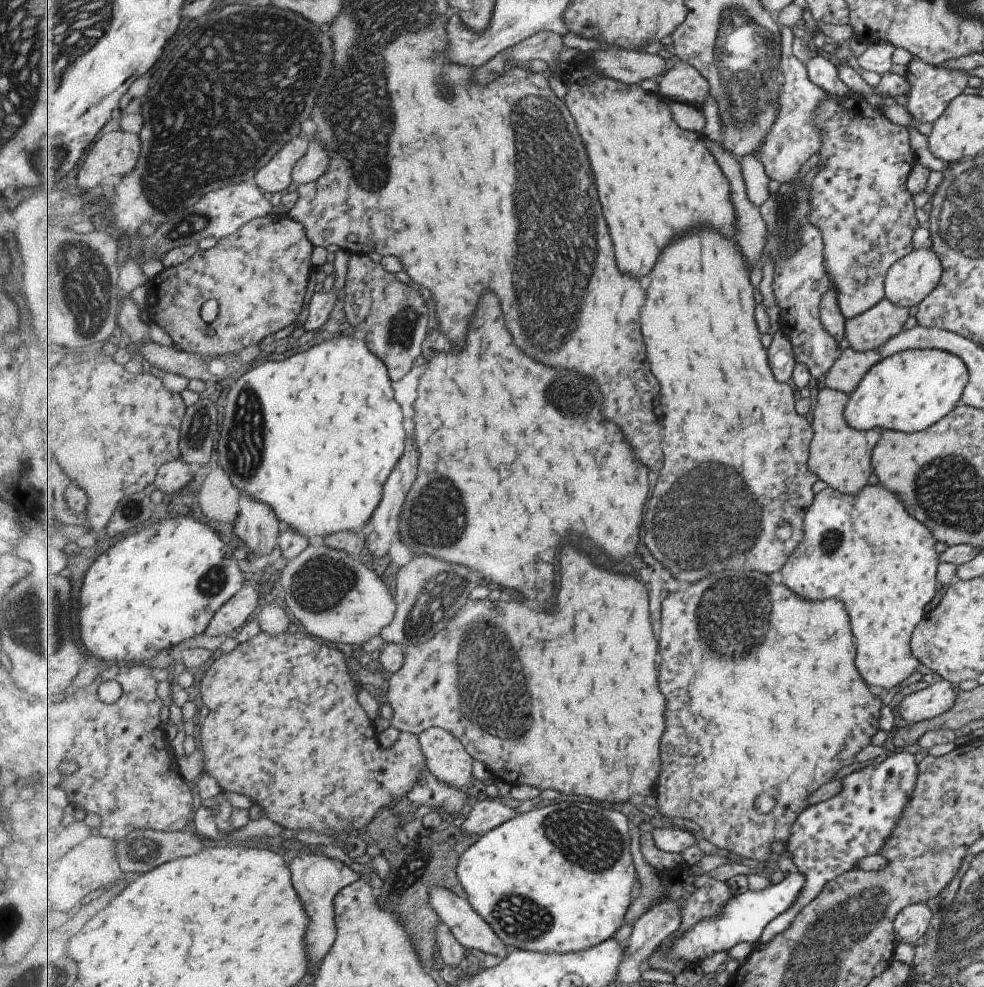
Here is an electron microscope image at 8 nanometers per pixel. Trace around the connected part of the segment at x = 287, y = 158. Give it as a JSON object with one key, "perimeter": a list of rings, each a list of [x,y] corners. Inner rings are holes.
{"perimeter":[[[296,136],[288,146],[284,146],[276,158],[267,164],[256,178],[256,183],[264,191],[278,194],[292,186],[294,182],[294,168],[310,152],[311,139],[307,136]]]}

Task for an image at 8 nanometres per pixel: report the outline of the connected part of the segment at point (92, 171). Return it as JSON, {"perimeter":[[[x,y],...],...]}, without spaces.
{"perimeter":[[[108,133],[89,151],[86,164],[78,176],[80,184],[84,188],[96,188],[109,176],[132,174],[138,166],[140,150],[142,140],[138,134]]]}

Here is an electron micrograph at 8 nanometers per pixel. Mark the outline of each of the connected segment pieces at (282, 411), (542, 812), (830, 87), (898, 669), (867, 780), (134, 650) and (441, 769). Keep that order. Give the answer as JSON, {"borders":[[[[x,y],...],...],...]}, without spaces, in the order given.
{"borders":[[[[340,334],[332,340],[316,344],[314,348],[306,350],[306,354],[298,352],[288,360],[268,362],[260,368],[254,368],[237,380],[237,383],[231,388],[227,400],[225,420],[220,432],[218,464],[224,470],[228,470],[228,474],[232,476],[234,484],[240,488],[242,494],[244,492],[252,494],[256,500],[264,501],[266,506],[276,508],[278,518],[280,518],[280,522],[284,523],[284,527],[287,526],[296,530],[296,532],[300,532],[300,534],[304,534],[304,536],[308,536],[312,545],[325,544],[326,538],[332,536],[332,534],[361,533],[372,522],[376,510],[384,500],[388,478],[394,472],[400,458],[404,456],[408,432],[406,432],[406,424],[404,424],[406,416],[402,412],[400,402],[396,400],[396,390],[394,390],[394,382],[392,376],[390,376],[390,368],[388,368],[385,360],[382,360],[381,357],[376,356],[370,350],[370,345],[365,340]]],[[[558,802],[558,804],[544,806],[544,808],[536,808],[534,812],[519,814],[492,832],[485,832],[483,838],[462,856],[459,865],[459,878],[468,894],[469,902],[494,928],[494,931],[506,945],[528,951],[561,954],[592,949],[611,940],[612,936],[625,925],[626,914],[628,914],[628,910],[631,910],[633,900],[638,894],[640,876],[634,854],[632,854],[632,830],[630,828],[632,826],[630,826],[630,820],[626,814],[622,814],[618,810],[604,808],[596,802]]],[[[818,56],[806,64],[806,69],[810,82],[822,88],[826,93],[838,97],[850,94],[849,88],[840,81],[834,60],[826,60]]],[[[870,486],[870,488],[866,488],[866,492],[862,490],[855,496],[849,496],[845,493],[836,492],[832,488],[826,488],[826,490],[822,490],[817,495],[811,508],[808,509],[806,514],[806,539],[791,557],[786,568],[783,569],[783,584],[788,586],[797,596],[806,598],[806,600],[828,600],[828,598],[834,596],[834,598],[844,602],[846,612],[850,616],[852,634],[858,636],[858,672],[862,672],[862,676],[866,676],[866,684],[870,684],[870,686],[876,684],[876,686],[889,691],[902,684],[921,665],[920,660],[913,656],[911,637],[916,624],[924,618],[926,604],[936,596],[939,588],[936,580],[939,566],[939,555],[935,550],[936,542],[932,532],[924,524],[920,524],[916,518],[912,518],[906,512],[906,508],[896,500],[896,496],[892,492],[886,492],[886,488],[882,488],[882,486]]],[[[898,752],[887,757],[880,764],[872,764],[853,772],[844,779],[843,790],[829,800],[820,804],[814,804],[800,816],[793,829],[791,842],[788,843],[788,849],[792,853],[792,860],[798,866],[800,872],[806,876],[806,889],[799,902],[785,914],[778,916],[765,929],[763,938],[759,944],[768,945],[773,942],[779,935],[786,933],[798,919],[800,912],[804,910],[806,904],[809,904],[821,889],[829,881],[834,881],[838,876],[848,873],[853,869],[858,869],[857,865],[867,857],[878,855],[887,845],[887,841],[893,836],[898,822],[901,820],[905,807],[910,803],[914,793],[917,777],[919,776],[916,758],[910,752]]],[[[189,516],[162,519],[151,525],[150,528],[141,530],[118,541],[118,543],[105,551],[88,569],[83,582],[78,586],[77,590],[80,597],[78,604],[82,606],[82,638],[86,642],[86,647],[90,648],[90,652],[94,652],[97,657],[105,660],[114,660],[118,665],[144,662],[146,659],[158,656],[162,650],[167,651],[168,648],[178,647],[178,644],[184,642],[184,640],[207,634],[210,623],[212,623],[212,620],[220,612],[221,608],[226,606],[246,586],[248,586],[246,584],[246,572],[240,568],[240,560],[232,558],[226,552],[224,536],[218,530],[214,530],[209,523],[206,524],[206,522],[202,522],[198,518]]],[[[435,727],[420,736],[427,766],[440,780],[453,786],[467,786],[474,781],[473,754],[460,737],[443,727]]]]}

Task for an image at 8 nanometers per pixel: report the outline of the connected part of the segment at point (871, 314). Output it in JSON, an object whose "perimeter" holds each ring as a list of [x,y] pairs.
{"perimeter":[[[883,299],[865,314],[846,320],[845,337],[854,351],[872,351],[904,330],[909,317],[908,307],[898,307]]]}

